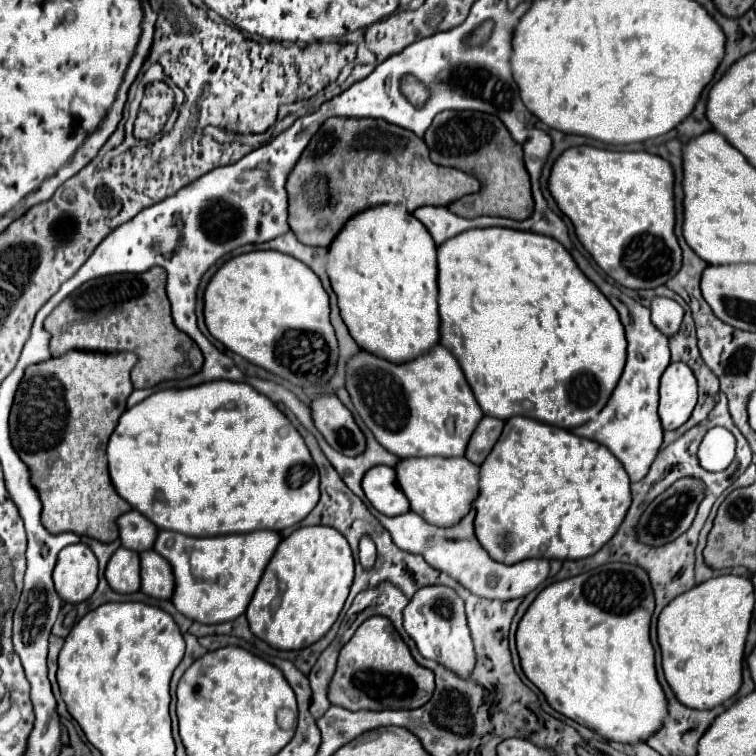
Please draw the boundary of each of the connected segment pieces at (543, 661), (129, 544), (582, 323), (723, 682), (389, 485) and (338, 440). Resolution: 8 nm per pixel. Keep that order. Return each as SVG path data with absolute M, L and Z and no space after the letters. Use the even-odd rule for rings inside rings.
M606 563L602 567L586 571L582 575L550 583L548 587L544 587L538 593L534 603L528 607L528 611L522 617L522 621L518 625L518 631L516 631L516 647L518 647L518 655L520 655L520 663L522 663L524 675L544 693L544 697L550 703L550 707L556 709L558 713L566 715L568 719L572 719L572 721L592 729L594 733L602 735L608 741L630 743L630 745L644 743L644 737L648 737L648 733L652 733L652 729L660 729L660 721L664 721L664 689L662 689L662 685L658 683L658 677L656 677L654 649L652 649L652 643L650 643L650 619L652 619L652 613L654 613L652 585L650 585L648 573L644 569L640 569L638 565Z
M136 509L124 513L118 519L118 527L120 527L122 547L126 549L142 553L142 551L152 549L156 543L156 531L158 531L156 525L152 525L152 521L148 521Z
M488 227L488 229L470 229L470 231L464 231L464 233L460 233L460 235L448 239L446 243L442 243L442 245L438 247L438 291L440 291L440 297L438 297L438 305L440 305L440 307L438 307L438 311L440 311L440 345L444 345L444 347L458 359L458 363L460 363L460 367L462 367L462 371L464 371L464 375L466 375L466 379L468 379L468 383L470 383L470 387L472 387L472 391L474 391L474 395L476 395L476 401L478 401L478 405L482 407L484 415L490 415L490 417L496 417L496 419L502 419L502 421L504 421L504 419L508 419L508 417L526 413L524 407L530 407L532 413L528 413L528 415L534 417L536 421L542 421L542 423L548 423L548 425L556 425L556 427L562 427L562 429L574 429L576 425L582 425L582 423L594 419L596 413L600 413L600 409L604 409L604 405L608 403L608 397L612 395L612 389L616 387L616 381L620 379L620 373L624 371L626 345L628 345L628 343L626 343L626 335L624 335L624 327L620 325L620 317L618 317L616 309L612 309L612 303L610 303L610 301L602 295L602 291L578 269L578 265L576 265L576 261L572 259L572 255L570 255L556 239L546 237L546 235L540 235L540 233L514 231L514 229L504 229L504 227Z
M722 575L696 585L670 601L658 617L658 643L662 649L662 669L676 697L692 709L714 709L734 697L742 685L742 661L748 627L754 611L754 585L746 577Z
M378 465L370 469L362 479L362 489L368 501L374 505L374 509L388 517L404 515L410 511L410 501L398 487L396 473L392 467Z
M336 395L316 397L310 405L316 429L340 453L356 457L366 449L366 437L356 425L352 413Z

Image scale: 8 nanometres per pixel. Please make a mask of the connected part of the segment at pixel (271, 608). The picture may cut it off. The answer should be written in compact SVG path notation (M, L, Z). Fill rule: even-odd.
M300 527L282 539L246 609L250 631L276 649L302 649L320 641L338 619L354 581L348 541L332 527Z

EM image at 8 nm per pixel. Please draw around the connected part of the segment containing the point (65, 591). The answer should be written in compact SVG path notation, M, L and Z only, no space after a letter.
M76 543L60 551L54 585L66 603L82 603L96 591L98 561L88 545Z

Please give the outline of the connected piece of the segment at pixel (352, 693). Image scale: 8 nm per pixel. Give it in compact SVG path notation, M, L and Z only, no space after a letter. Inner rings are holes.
M370 617L366 619L354 633L354 637L340 649L340 657L338 657L338 667L336 667L336 673L332 677L332 683L330 683L330 689L328 689L328 699L332 705L338 705L338 707L344 707L348 711L360 711L360 709L372 709L372 711L382 711L382 709L416 709L416 707L422 707L430 697L432 697L432 691L434 691L434 685L430 687L430 679L432 679L432 673L424 667L420 667L412 655L410 655L410 649L408 645L402 641L402 637L396 633L396 629L392 627L392 623L386 619L386 617ZM394 677L400 677L400 685L394 687ZM404 681L412 681L414 691L404 691L408 687L404 687ZM404 693L410 693L410 699L402 701L402 699L394 699L394 695L404 695Z

